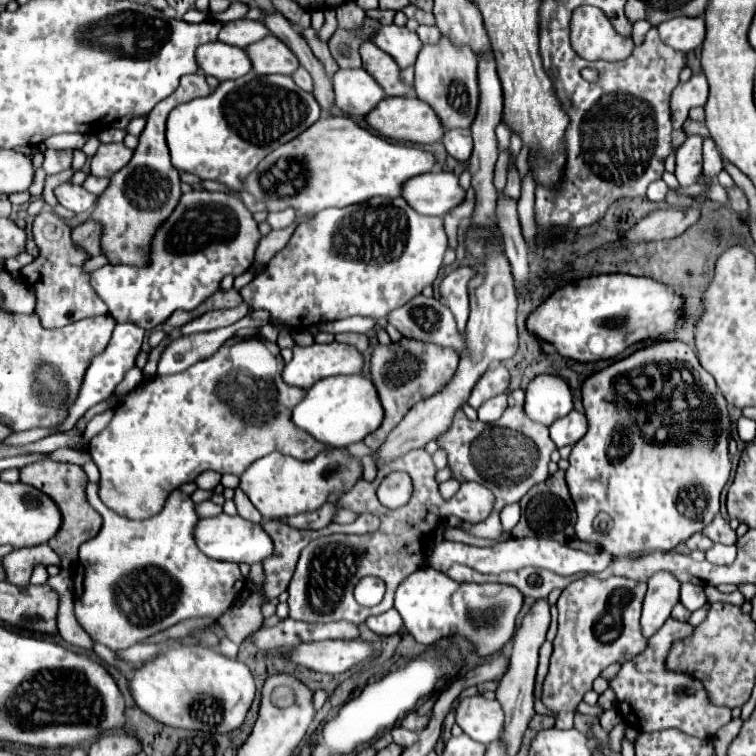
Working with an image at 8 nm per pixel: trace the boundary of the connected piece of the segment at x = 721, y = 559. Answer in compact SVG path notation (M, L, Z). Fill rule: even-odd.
M714 545L706 551L706 559L714 565L730 565L736 559L736 545Z

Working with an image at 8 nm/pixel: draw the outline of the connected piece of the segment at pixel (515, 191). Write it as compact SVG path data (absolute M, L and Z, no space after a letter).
M516 165L508 167L508 183L504 187L504 193L510 197L520 197L520 173Z

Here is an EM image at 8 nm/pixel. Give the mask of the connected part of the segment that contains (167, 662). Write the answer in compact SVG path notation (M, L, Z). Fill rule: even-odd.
M174 643L166 653L152 657L134 669L130 691L138 707L162 725L206 733L230 733L238 729L254 701L254 679L250 669L222 653L202 647Z

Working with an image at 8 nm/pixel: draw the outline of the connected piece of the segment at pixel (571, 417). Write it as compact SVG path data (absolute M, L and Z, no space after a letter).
M570 411L566 417L556 419L550 425L550 439L556 443L556 447L574 445L586 435L586 431L588 431L586 415L578 411Z

